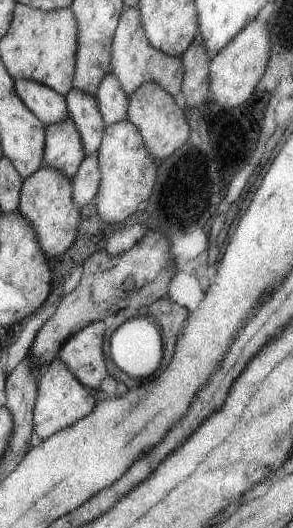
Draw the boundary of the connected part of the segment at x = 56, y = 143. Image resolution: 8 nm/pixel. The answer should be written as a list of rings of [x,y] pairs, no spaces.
[[[70,116],[46,126],[45,165],[54,166],[72,179],[85,157],[81,135]]]

